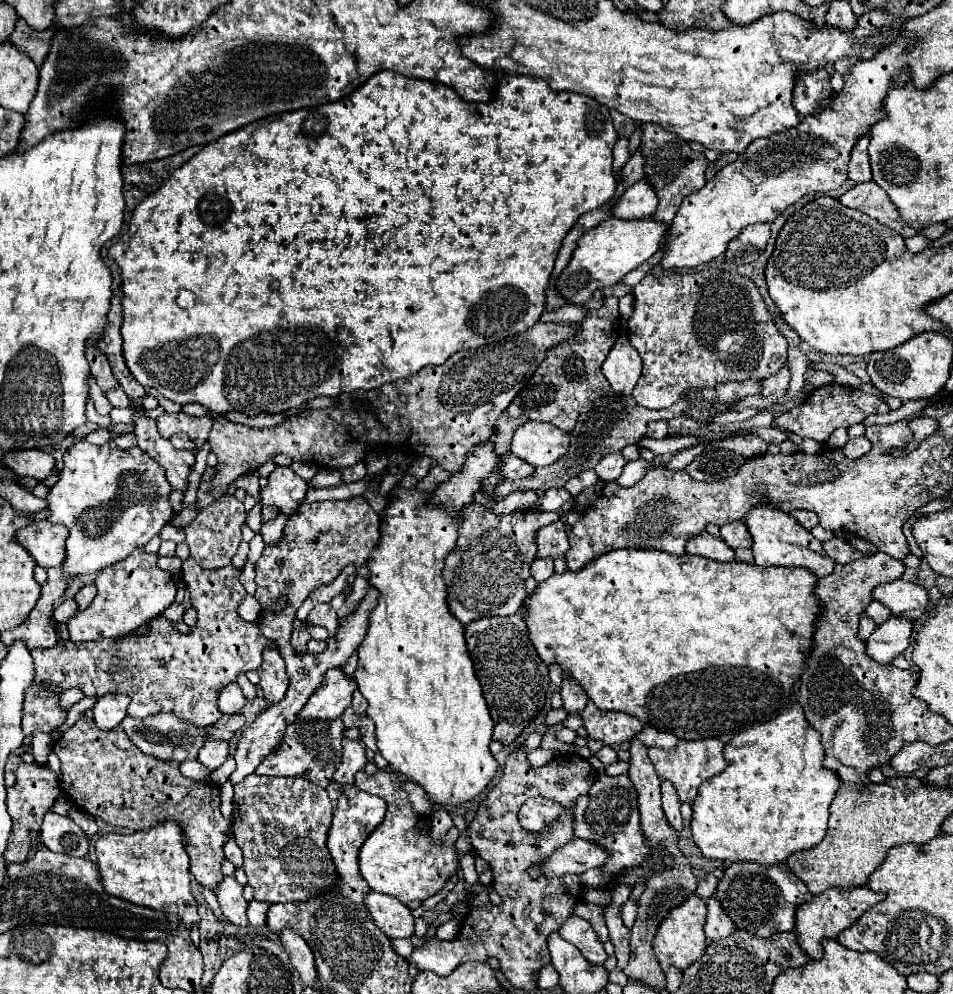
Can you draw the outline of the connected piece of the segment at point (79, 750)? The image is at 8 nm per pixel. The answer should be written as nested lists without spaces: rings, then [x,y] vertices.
[[[84,717],[56,741],[54,753],[62,761],[62,795],[68,797],[74,807],[130,831],[148,829],[164,819],[180,823],[192,875],[202,887],[216,893],[218,883],[224,879],[220,871],[224,861],[222,847],[228,837],[232,837],[228,835],[232,833],[232,819],[220,813],[220,789],[214,783],[200,783],[184,777],[178,763],[164,763],[136,751],[120,727],[100,731],[92,719]]]

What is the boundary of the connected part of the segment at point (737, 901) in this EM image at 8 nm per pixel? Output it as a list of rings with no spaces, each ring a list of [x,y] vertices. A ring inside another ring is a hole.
[[[734,863],[730,865],[716,889],[716,899],[724,907],[726,915],[734,921],[736,929],[744,929],[756,937],[770,939],[774,933],[792,931],[794,929],[794,911],[796,907],[786,903],[780,889],[764,875],[766,867],[754,863]],[[772,903],[772,907],[768,907]]]

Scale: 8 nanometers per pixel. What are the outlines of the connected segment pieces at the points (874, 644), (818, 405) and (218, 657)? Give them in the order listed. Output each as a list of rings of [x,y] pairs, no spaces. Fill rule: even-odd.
[[[892,615],[884,623],[880,623],[866,641],[868,655],[878,663],[892,663],[892,659],[904,653],[910,645],[912,631],[914,623],[910,619],[900,619]]]
[[[832,383],[832,385],[818,387],[812,393],[808,393],[806,401],[800,407],[788,411],[786,415],[776,417],[772,427],[780,429],[780,431],[790,431],[802,439],[814,439],[818,443],[826,443],[834,429],[850,427],[850,425],[862,423],[872,413],[888,413],[888,411],[890,411],[888,405],[880,397],[876,397],[872,393],[864,393],[860,389],[842,387],[842,385]]]
[[[188,557],[182,563],[182,579],[186,583],[186,589],[190,591],[192,607],[196,607],[196,611],[198,611],[198,621],[194,627],[190,627],[188,635],[178,633],[178,629],[172,627],[172,623],[168,623],[162,615],[158,615],[158,617],[146,621],[148,633],[142,637],[126,635],[120,639],[98,639],[92,643],[80,643],[80,645],[74,645],[70,641],[60,641],[52,649],[32,651],[36,673],[34,673],[32,687],[24,695],[22,731],[26,735],[36,733],[36,731],[50,733],[56,727],[60,727],[66,719],[66,709],[60,707],[60,695],[62,695],[62,691],[72,689],[72,687],[82,689],[82,693],[90,695],[90,697],[102,697],[112,691],[128,695],[130,697],[130,705],[128,705],[130,717],[174,713],[174,715],[188,719],[190,723],[194,723],[198,727],[216,725],[218,719],[222,717],[222,713],[218,709],[218,693],[222,691],[222,687],[232,683],[240,673],[256,671],[262,663],[264,647],[276,647],[274,643],[268,643],[268,639],[264,639],[264,635],[260,635],[260,629],[256,623],[248,623],[248,621],[240,619],[240,615],[236,613],[238,603],[246,595],[244,587],[238,581],[240,573],[242,571],[232,565],[212,569],[212,571],[202,569],[192,557]]]

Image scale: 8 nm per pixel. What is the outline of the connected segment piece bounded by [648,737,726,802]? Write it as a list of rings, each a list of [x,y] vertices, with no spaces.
[[[716,737],[710,739],[700,739],[700,741],[684,741],[680,739],[678,745],[670,751],[666,749],[648,749],[648,757],[656,767],[656,773],[660,779],[672,781],[676,787],[681,802],[693,802],[698,793],[698,787],[702,781],[722,773],[726,769],[726,759],[724,759],[724,743]]]

